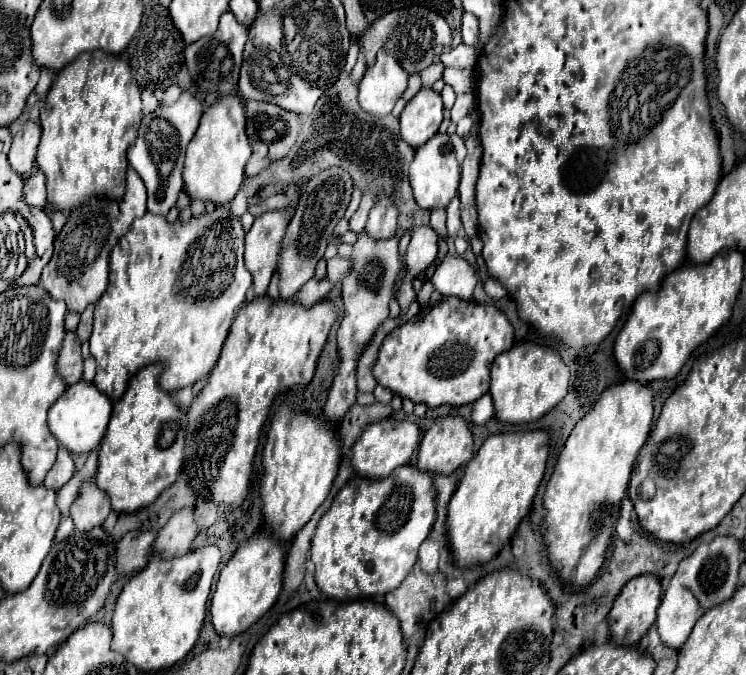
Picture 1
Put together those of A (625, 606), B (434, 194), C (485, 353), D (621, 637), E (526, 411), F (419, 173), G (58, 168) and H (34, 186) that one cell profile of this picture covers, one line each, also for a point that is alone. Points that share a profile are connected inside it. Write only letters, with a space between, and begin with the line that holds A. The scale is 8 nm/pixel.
A D
B F
C
E
G
H

